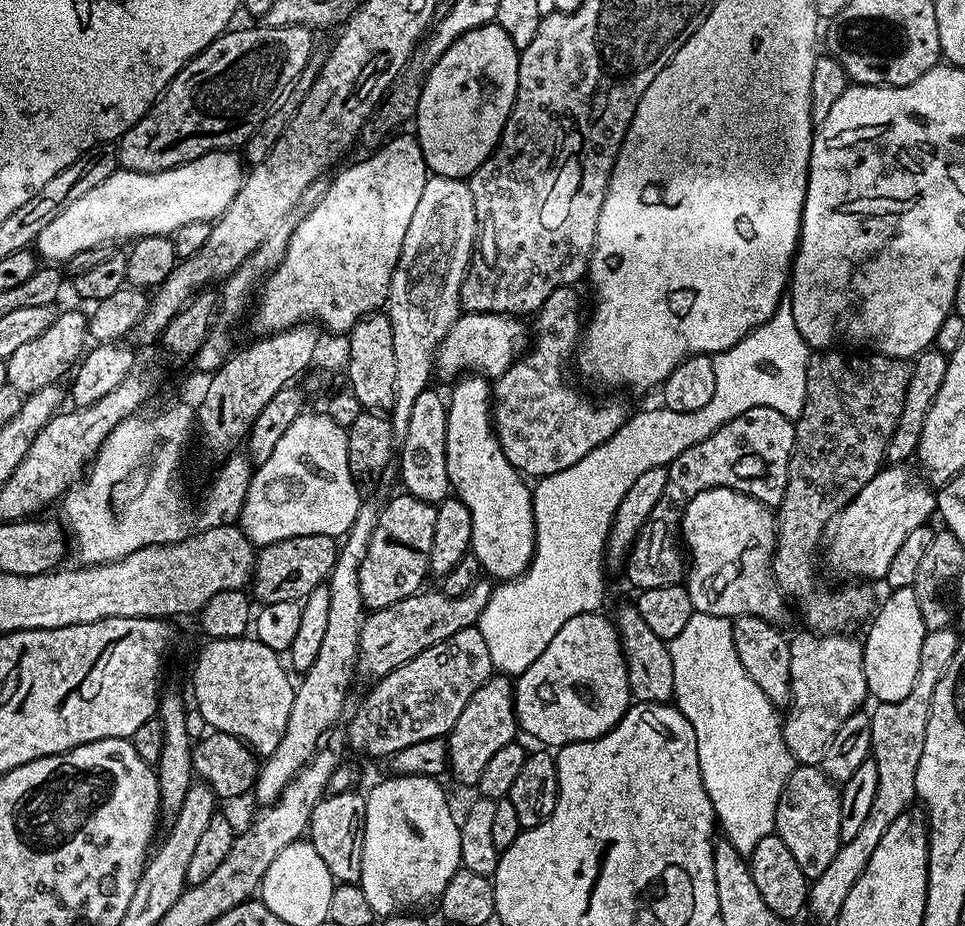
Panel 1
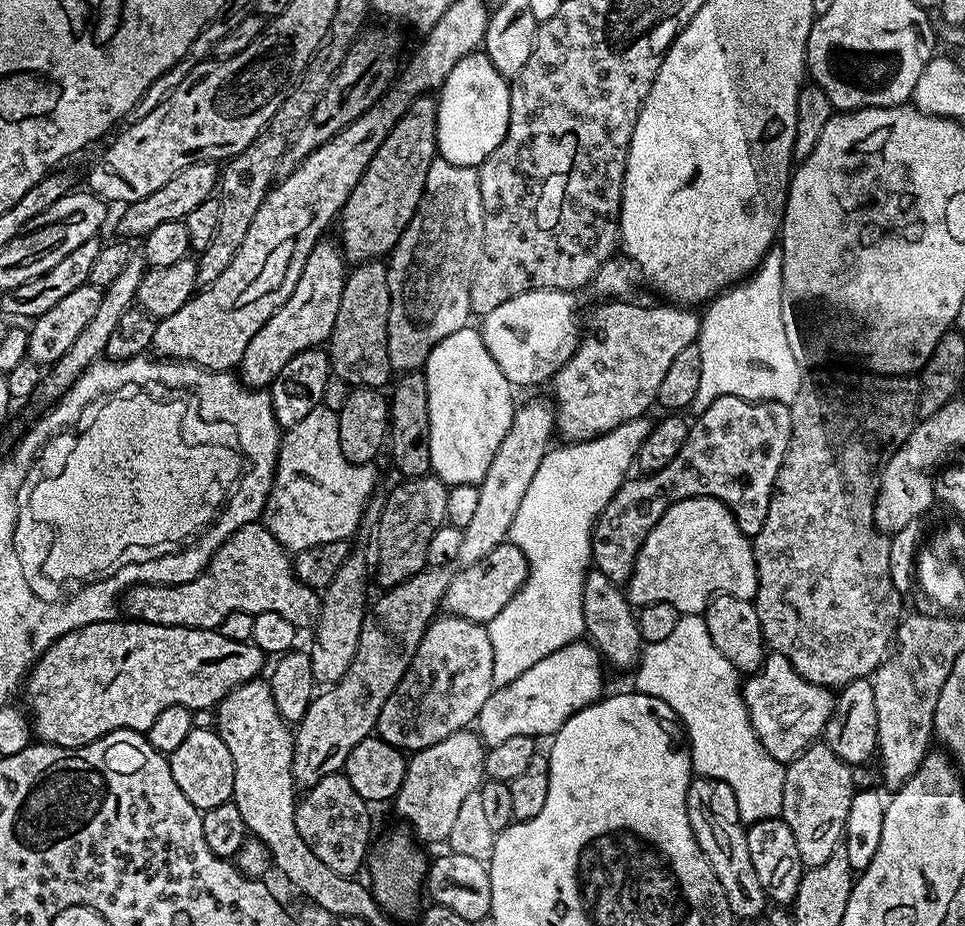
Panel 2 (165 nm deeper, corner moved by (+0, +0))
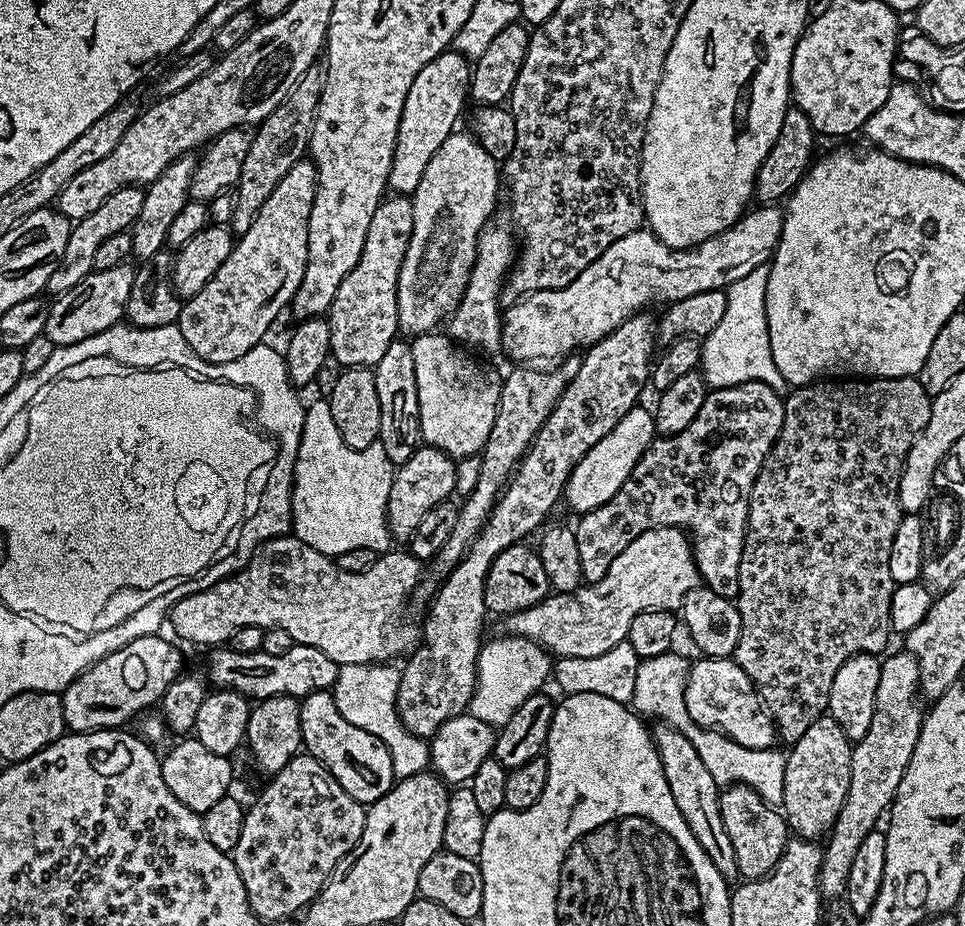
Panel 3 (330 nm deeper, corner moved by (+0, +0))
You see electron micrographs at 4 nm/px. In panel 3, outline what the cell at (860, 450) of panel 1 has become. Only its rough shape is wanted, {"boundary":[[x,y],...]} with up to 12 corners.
{"boundary":[[916,376],[787,393],[735,662],[796,744],[893,635]]}

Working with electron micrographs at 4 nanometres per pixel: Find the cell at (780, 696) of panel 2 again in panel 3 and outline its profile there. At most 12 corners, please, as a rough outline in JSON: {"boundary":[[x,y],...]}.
{"boundary":[[732,658],[688,669],[696,725],[747,748],[777,743],[776,726]]}

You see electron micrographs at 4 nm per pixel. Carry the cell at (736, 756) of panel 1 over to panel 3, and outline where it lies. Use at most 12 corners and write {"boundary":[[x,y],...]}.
{"boundary":[[641,659],[631,707],[686,734],[716,784],[784,802],[787,755],[698,727],[690,660]]}

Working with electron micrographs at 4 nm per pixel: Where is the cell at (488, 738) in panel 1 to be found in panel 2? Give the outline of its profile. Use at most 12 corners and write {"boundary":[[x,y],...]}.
{"boundary":[[475,731],[411,753],[394,798],[421,841],[447,841],[486,779]]}

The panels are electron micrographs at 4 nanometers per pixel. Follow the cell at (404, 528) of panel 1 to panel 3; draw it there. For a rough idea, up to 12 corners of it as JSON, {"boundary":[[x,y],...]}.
{"boundary":[[421,446],[393,471],[391,539],[455,493],[456,460]]}

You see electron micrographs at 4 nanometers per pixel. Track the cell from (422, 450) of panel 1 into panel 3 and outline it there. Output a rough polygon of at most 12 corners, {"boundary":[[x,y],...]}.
{"boundary":[[392,340],[374,371],[378,443],[394,466],[422,444],[411,343]]}

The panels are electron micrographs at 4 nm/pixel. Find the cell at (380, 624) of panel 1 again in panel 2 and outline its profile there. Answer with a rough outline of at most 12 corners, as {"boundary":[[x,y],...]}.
{"boundary":[[511,542],[460,568],[443,611],[488,625],[528,577]]}

